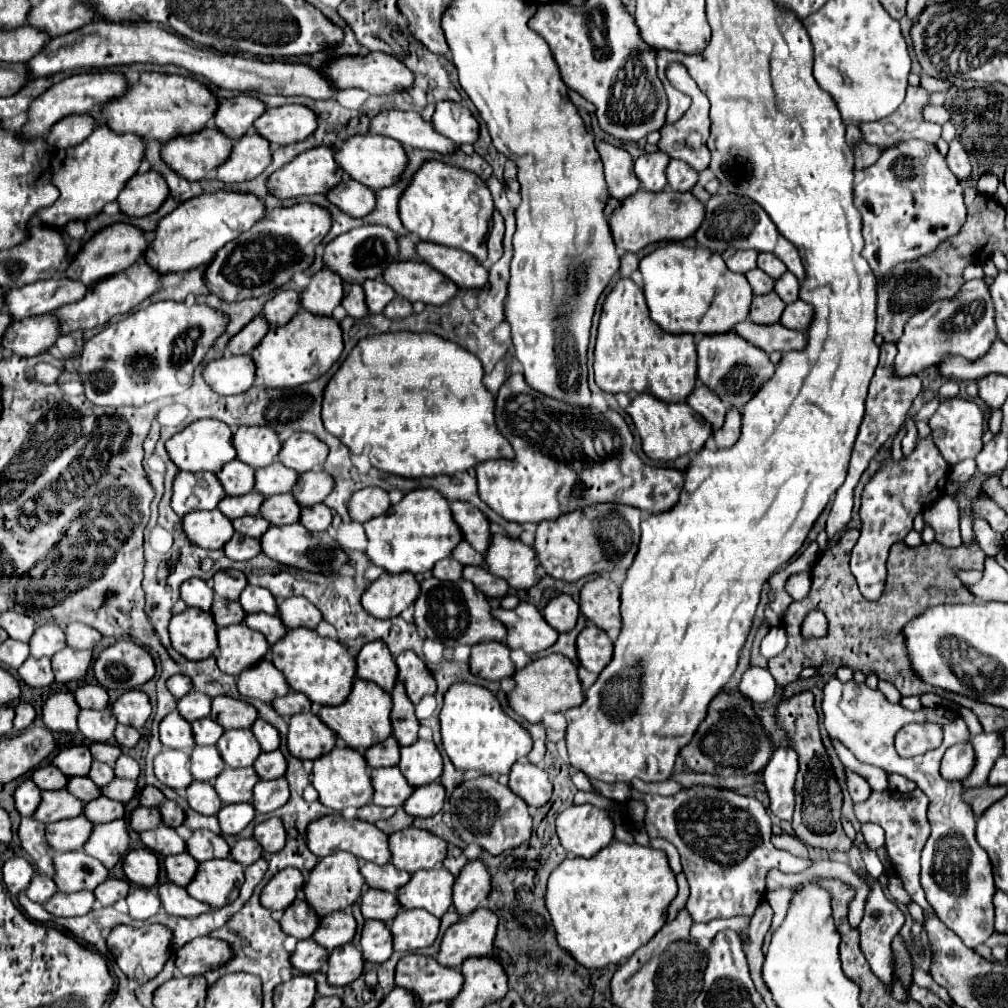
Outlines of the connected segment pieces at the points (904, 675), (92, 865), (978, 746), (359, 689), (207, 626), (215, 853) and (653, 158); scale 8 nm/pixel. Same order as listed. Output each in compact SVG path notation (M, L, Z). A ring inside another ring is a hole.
M845 530L837 544L829 546L813 564L813 586L805 600L793 602L785 616L783 626L787 630L787 648L769 660L769 672L779 686L785 686L801 674L803 668L815 666L821 674L833 674L837 668L847 666L851 670L861 670L863 674L875 672L879 680L891 682L901 696L917 696L923 692L933 692L935 688L921 682L905 656L905 638L901 628L925 612L929 606L943 602L975 602L975 596L961 584L955 570L983 570L985 552L973 540L969 546L959 546L945 550L945 546L931 542L917 548L909 548L905 542L891 546L887 558L887 586L877 602L865 602L859 592L857 580L849 570L849 554L859 538L859 530ZM809 610L821 610L827 616L827 636L825 638L801 638L801 622Z
M83 850L55 854L53 866L53 882L61 892L93 890L109 876L107 868L101 862L93 860L93 856L87 856Z
M981 732L977 736L971 736L971 742L975 748L975 754L977 754L977 764L975 764L975 770L971 772L971 776L963 780L965 788L987 784L987 776L989 776L991 766L1003 754L1003 742L1001 742L999 734Z
M355 678L351 694L347 696L347 700L339 706L321 706L321 710L317 712L317 716L321 718L321 722L325 722L335 734L337 738L343 740L345 746L361 752L367 750L369 746L383 742L385 738L391 736L391 696L381 690L375 682L367 682L361 678Z
M185 608L169 622L173 648L187 660L209 658L217 650L217 626L209 612Z
M195 830L193 836L187 840L187 852L197 862L205 862L213 858L227 858L229 844L219 834L213 834L209 830Z
M661 152L641 154L635 160L633 172L635 172L635 176L637 176L643 190L657 192L657 190L665 188L665 184L667 184L667 178L665 178L667 162L669 162L669 156L661 154Z

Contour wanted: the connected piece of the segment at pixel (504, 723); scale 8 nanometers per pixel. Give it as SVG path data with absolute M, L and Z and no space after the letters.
M453 684L445 692L445 702L439 712L441 744L457 770L481 770L485 774L507 774L517 758L527 756L533 748L531 736L499 706L497 698L477 684Z

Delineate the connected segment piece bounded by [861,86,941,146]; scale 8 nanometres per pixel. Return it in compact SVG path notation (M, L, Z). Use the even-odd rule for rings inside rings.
M909 86L905 102L889 116L879 122L863 124L863 140L879 146L893 146L901 140L919 138L935 144L941 138L941 126L929 124L923 118L923 108L929 104L929 92L921 86Z

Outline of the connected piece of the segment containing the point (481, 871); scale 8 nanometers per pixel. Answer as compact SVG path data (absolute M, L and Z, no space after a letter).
M473 860L461 870L453 884L453 906L459 918L471 914L485 904L491 892L491 876L483 862Z

